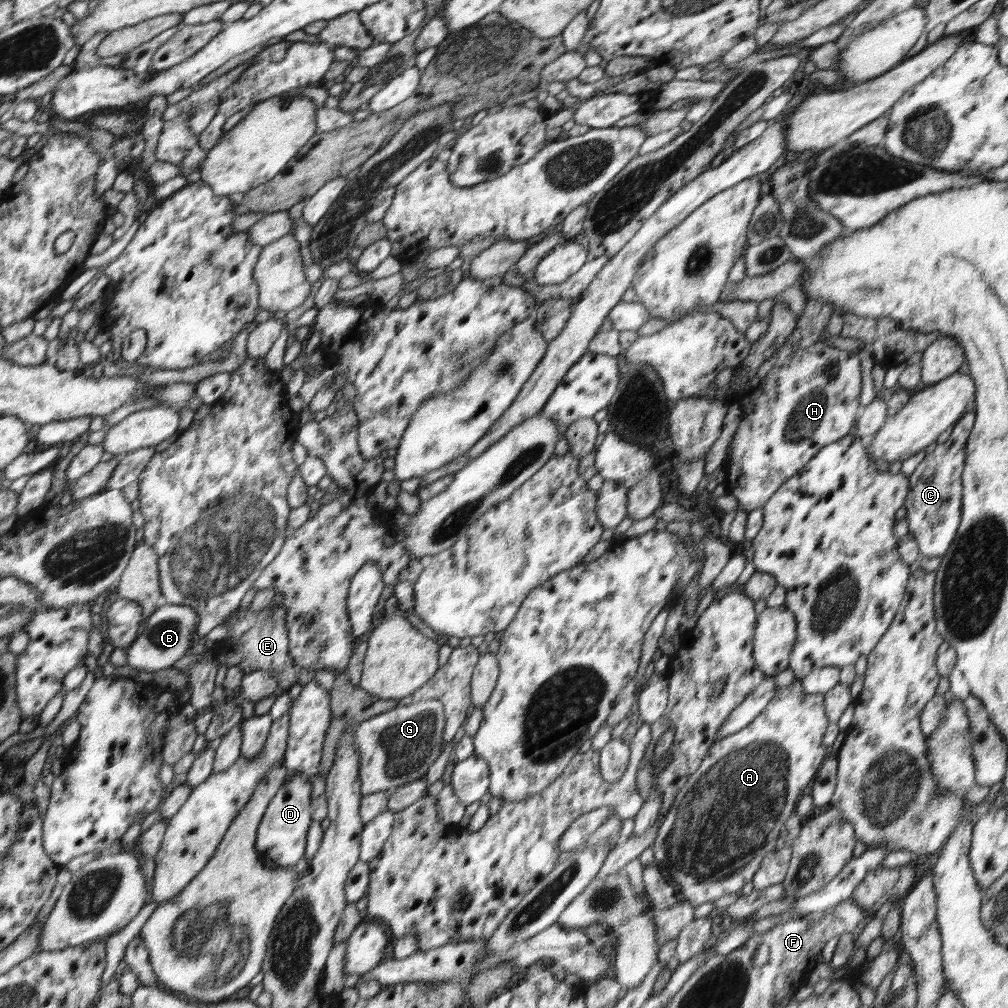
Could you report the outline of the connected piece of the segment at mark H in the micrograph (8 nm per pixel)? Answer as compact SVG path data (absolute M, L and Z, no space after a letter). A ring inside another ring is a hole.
M806 299L806 309L802 317L798 318L794 334L774 353L774 356L761 364L755 373L751 373L751 377L737 394L728 396L727 392L729 386L741 375L743 371L741 366L735 366L732 380L728 385L714 391L714 381L710 381L704 394L704 397L712 400L722 399L728 404L738 403L741 410L741 421L728 446L731 450L730 455L722 466L722 470L727 473L720 487L720 491L734 496L739 505L739 511L730 526L728 543L732 546L744 541L747 512L763 508L785 480L804 468L821 448L845 437L856 420L862 386L859 355L853 351L846 351L846 348L833 347L830 342L820 337L834 313L833 306L832 303Z

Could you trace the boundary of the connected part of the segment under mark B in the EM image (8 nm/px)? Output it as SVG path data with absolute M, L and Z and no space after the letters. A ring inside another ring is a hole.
M172 603L162 605L149 616L146 628L127 649L126 662L128 666L150 672L170 668L176 660L180 660L184 655L196 649L191 642L197 628L195 622L198 616L200 616L199 611L190 605Z

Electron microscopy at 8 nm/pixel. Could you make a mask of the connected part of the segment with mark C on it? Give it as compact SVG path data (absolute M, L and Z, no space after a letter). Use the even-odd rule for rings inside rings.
M970 409L953 424L952 433L942 444L934 444L921 463L909 476L910 488L903 505L903 516L908 521L908 538L918 544L919 555L925 558L942 557L954 541L962 516L962 479L965 465L965 446L973 429L975 411Z

